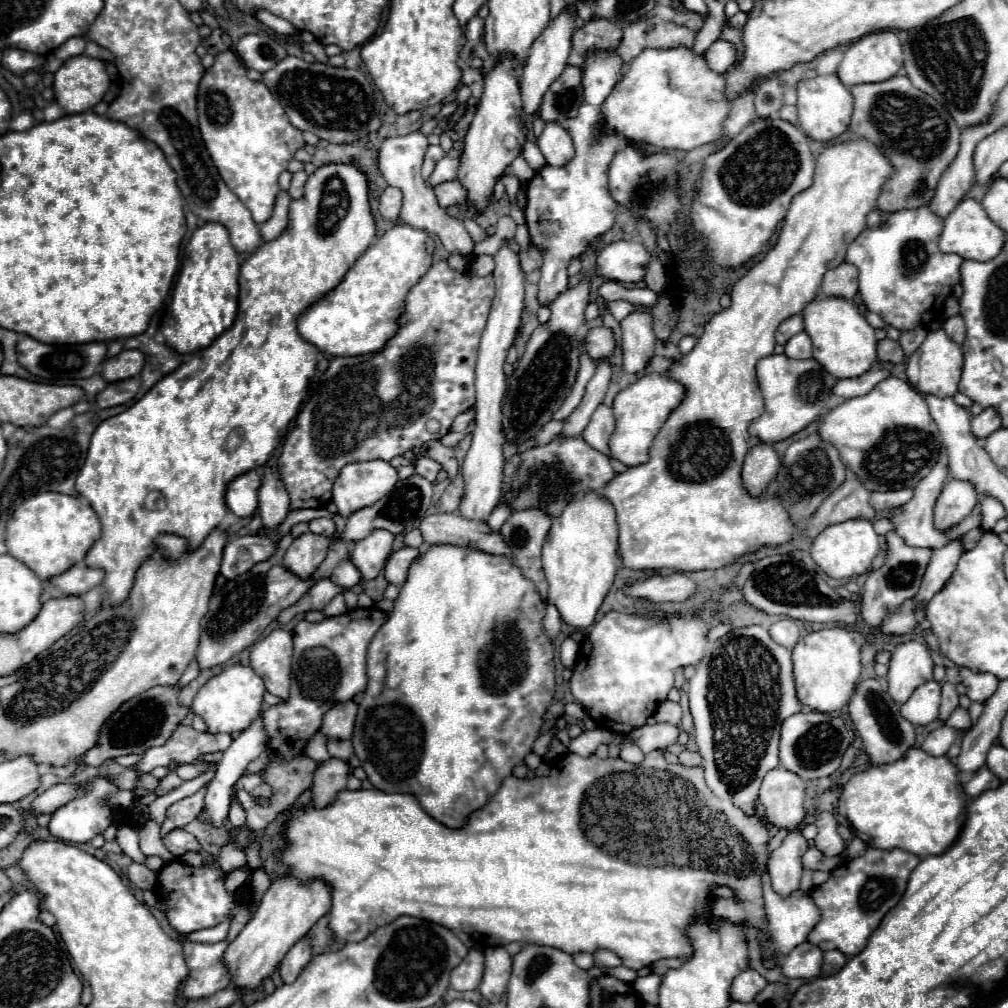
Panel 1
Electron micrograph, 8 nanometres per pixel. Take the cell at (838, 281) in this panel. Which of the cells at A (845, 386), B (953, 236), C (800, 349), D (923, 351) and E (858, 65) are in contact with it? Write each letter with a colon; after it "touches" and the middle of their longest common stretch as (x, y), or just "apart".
A: apart
B: apart
C: apart
D: apart
E: apart

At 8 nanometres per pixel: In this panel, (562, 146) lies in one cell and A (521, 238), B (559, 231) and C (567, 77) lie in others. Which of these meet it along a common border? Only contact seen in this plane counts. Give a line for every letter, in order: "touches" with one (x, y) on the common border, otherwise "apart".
A: apart
B: touches (573, 148)
C: touches (555, 122)

